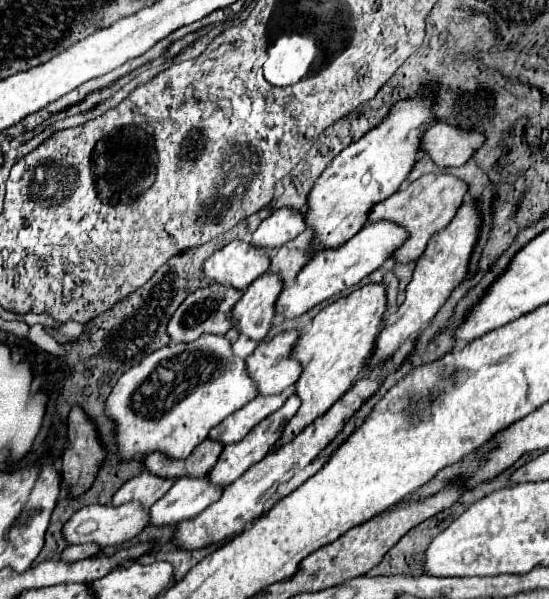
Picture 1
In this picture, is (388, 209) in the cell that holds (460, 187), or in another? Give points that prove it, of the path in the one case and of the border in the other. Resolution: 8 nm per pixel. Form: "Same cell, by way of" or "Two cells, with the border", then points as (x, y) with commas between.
Same cell, by way of (439, 184), (397, 214)

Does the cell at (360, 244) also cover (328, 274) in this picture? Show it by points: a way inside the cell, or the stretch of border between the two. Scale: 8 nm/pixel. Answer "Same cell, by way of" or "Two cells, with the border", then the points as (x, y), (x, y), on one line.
Same cell, by way of (342, 259)

